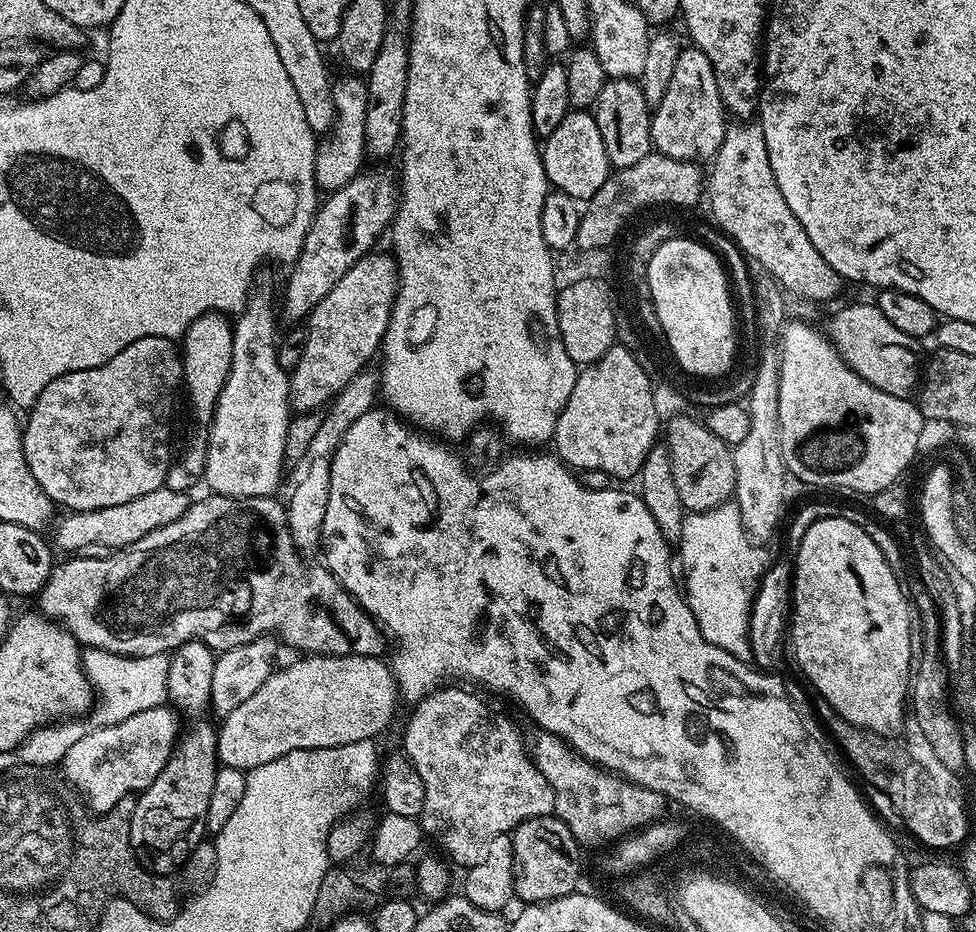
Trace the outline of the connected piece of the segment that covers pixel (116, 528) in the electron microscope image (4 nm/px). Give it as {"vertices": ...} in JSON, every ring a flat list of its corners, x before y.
{"vertices":[[165,486,158,490,150,490,150,494,142,494,142,498,130,498,130,502,122,502,122,506,106,506,85,512,69,511,61,520,59,517,55,521,50,540,59,551,61,548,64,554,76,554,86,546,95,544,106,546,110,550,129,548,131,544,138,542,138,538,146,538,150,530,158,530,182,518,189,503,189,493,170,490]]}

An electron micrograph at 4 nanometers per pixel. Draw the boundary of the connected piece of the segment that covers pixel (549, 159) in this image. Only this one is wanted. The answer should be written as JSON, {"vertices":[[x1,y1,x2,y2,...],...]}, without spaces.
{"vertices":[[569,110,566,118,543,141,542,155,549,185,557,192,570,194,578,202,592,199,608,181,610,165,606,158,606,146,602,146,602,133,598,130,595,115,588,110]]}

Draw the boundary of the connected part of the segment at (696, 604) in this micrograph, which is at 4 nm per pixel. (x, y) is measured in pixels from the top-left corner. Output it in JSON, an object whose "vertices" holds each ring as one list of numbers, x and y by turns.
{"vertices":[[735,503,719,504,717,508,711,508,705,512,694,512,685,515,684,525,682,526,682,538,678,545,678,560,684,563,684,576,682,572,682,588,686,593,686,599,690,610,694,614,694,618,698,622,698,630,702,630,702,638,706,638,706,642,710,642,714,646,718,646,718,650,726,650,726,654,734,654,734,658,745,662,752,660,752,644,748,641,748,627,750,626,750,618,752,617,752,602,756,599,756,589,760,586,760,581,764,579,765,572,770,567,770,559,763,552,764,548,757,546,749,539,748,532,744,529,740,512]]}

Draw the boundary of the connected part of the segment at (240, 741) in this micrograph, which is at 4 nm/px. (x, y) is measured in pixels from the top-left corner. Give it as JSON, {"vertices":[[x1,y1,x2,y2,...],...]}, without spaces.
{"vertices":[[305,655,286,668,277,667,272,675,218,724,216,759,225,768,237,768,247,774,252,768,266,766,282,754,299,748,341,748,347,744,364,744,392,720,398,705,396,675,379,656,314,656]]}

